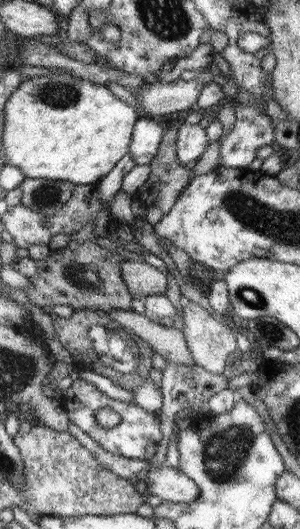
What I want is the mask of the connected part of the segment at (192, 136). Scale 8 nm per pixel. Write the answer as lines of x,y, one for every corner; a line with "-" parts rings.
183,123
177,135
177,158
181,165
191,167
199,161
210,141
206,128

